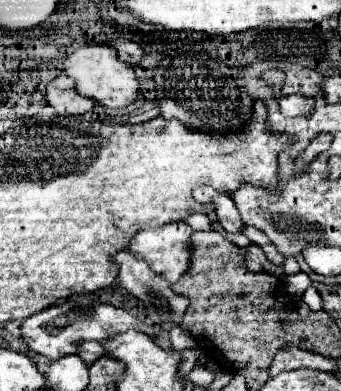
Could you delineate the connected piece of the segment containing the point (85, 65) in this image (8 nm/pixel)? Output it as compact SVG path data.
M85 45L85 47L77 49L73 55L67 57L63 73L77 81L77 91L81 95L91 97L97 103L111 107L111 109L131 105L141 91L141 85L139 85L139 79L135 77L133 65L123 63L119 59L117 51L109 45Z

